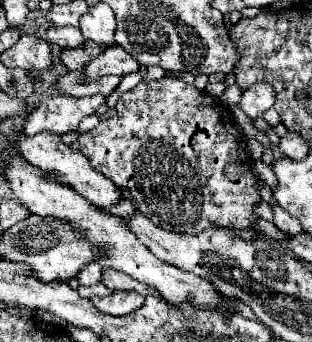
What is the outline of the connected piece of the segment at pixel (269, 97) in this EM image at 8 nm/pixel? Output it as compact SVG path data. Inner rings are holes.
M257 83L253 85L249 91L243 93L239 107L251 117L251 119L259 119L263 117L265 111L269 111L275 103L275 91L273 87L269 87L267 83Z

